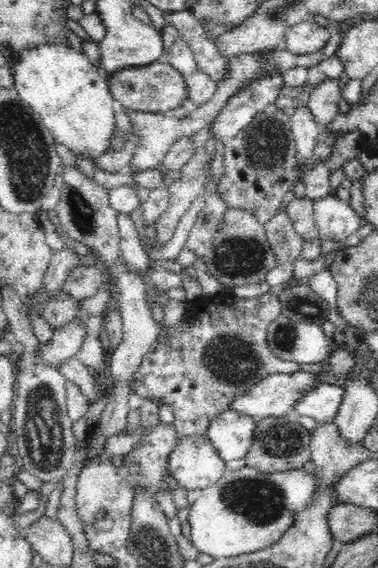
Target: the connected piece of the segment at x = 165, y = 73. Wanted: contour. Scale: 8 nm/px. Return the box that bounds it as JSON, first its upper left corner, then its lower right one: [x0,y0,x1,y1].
[110,61,189,114]

